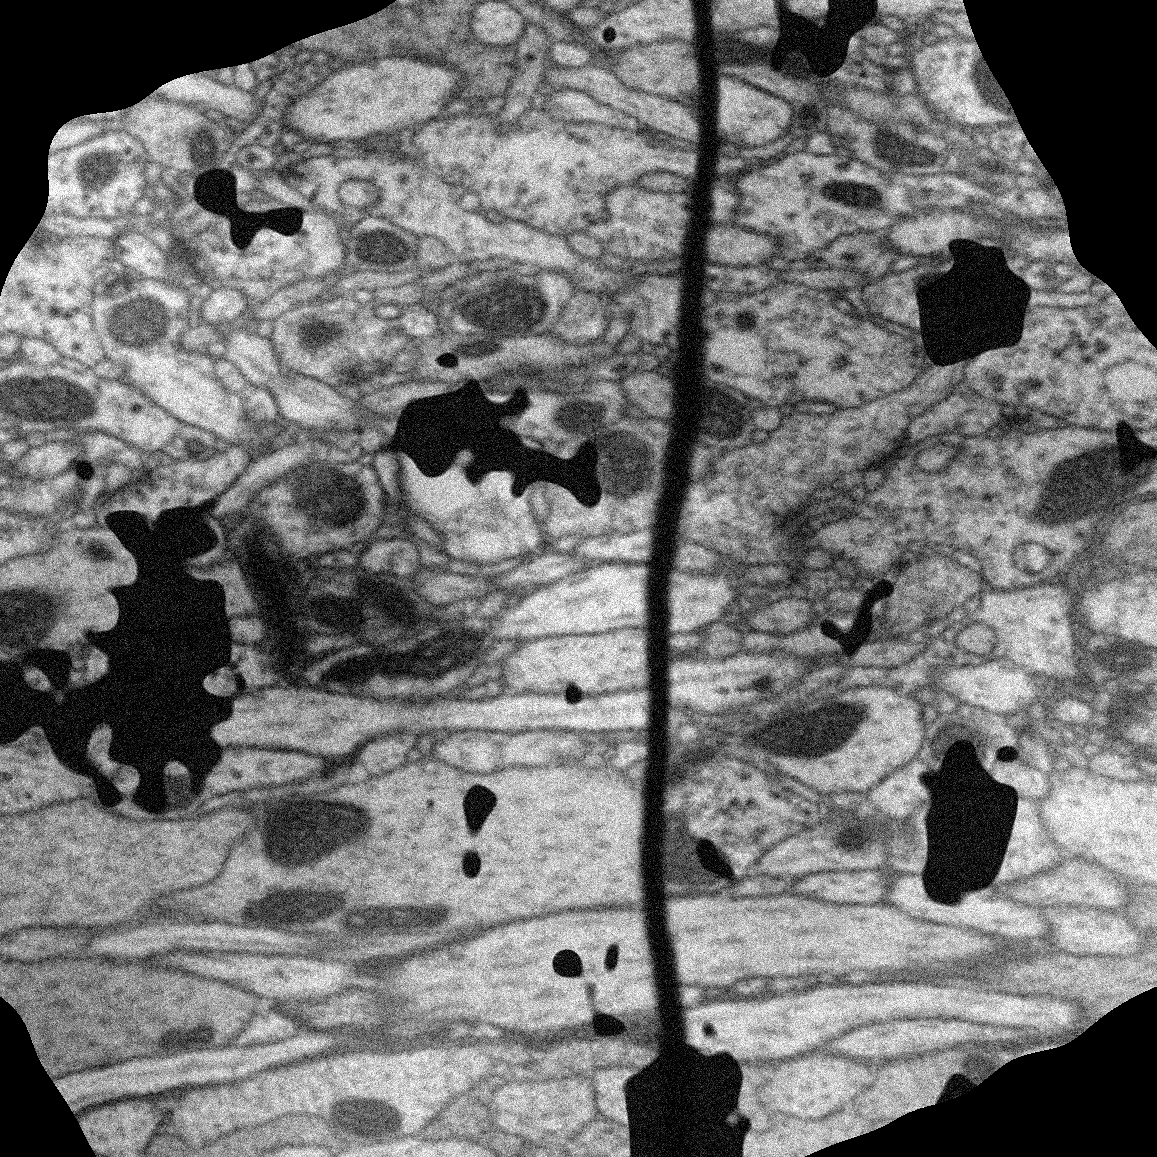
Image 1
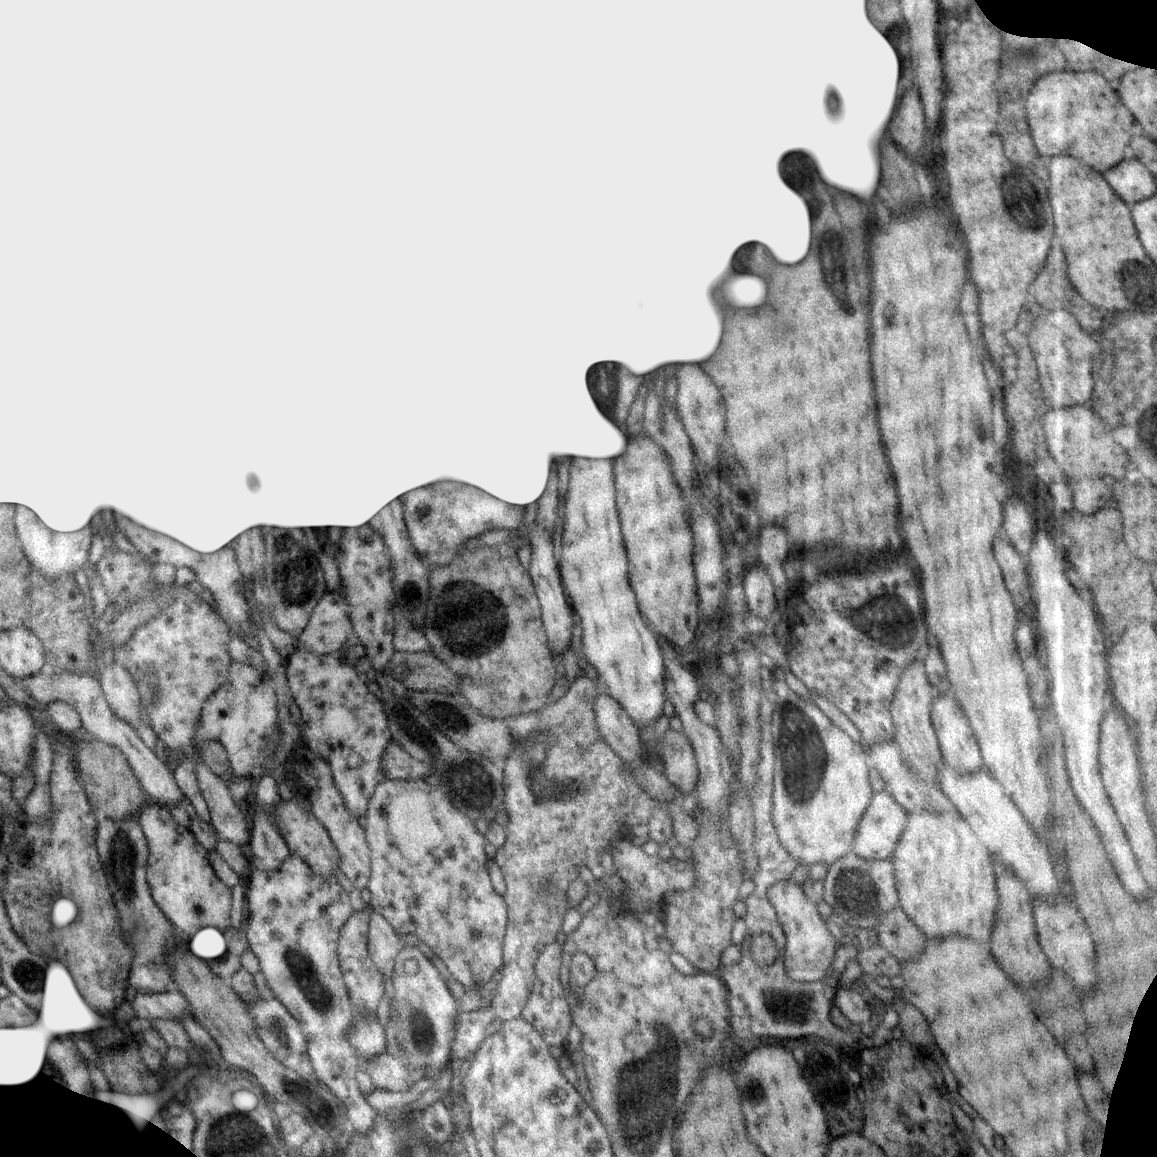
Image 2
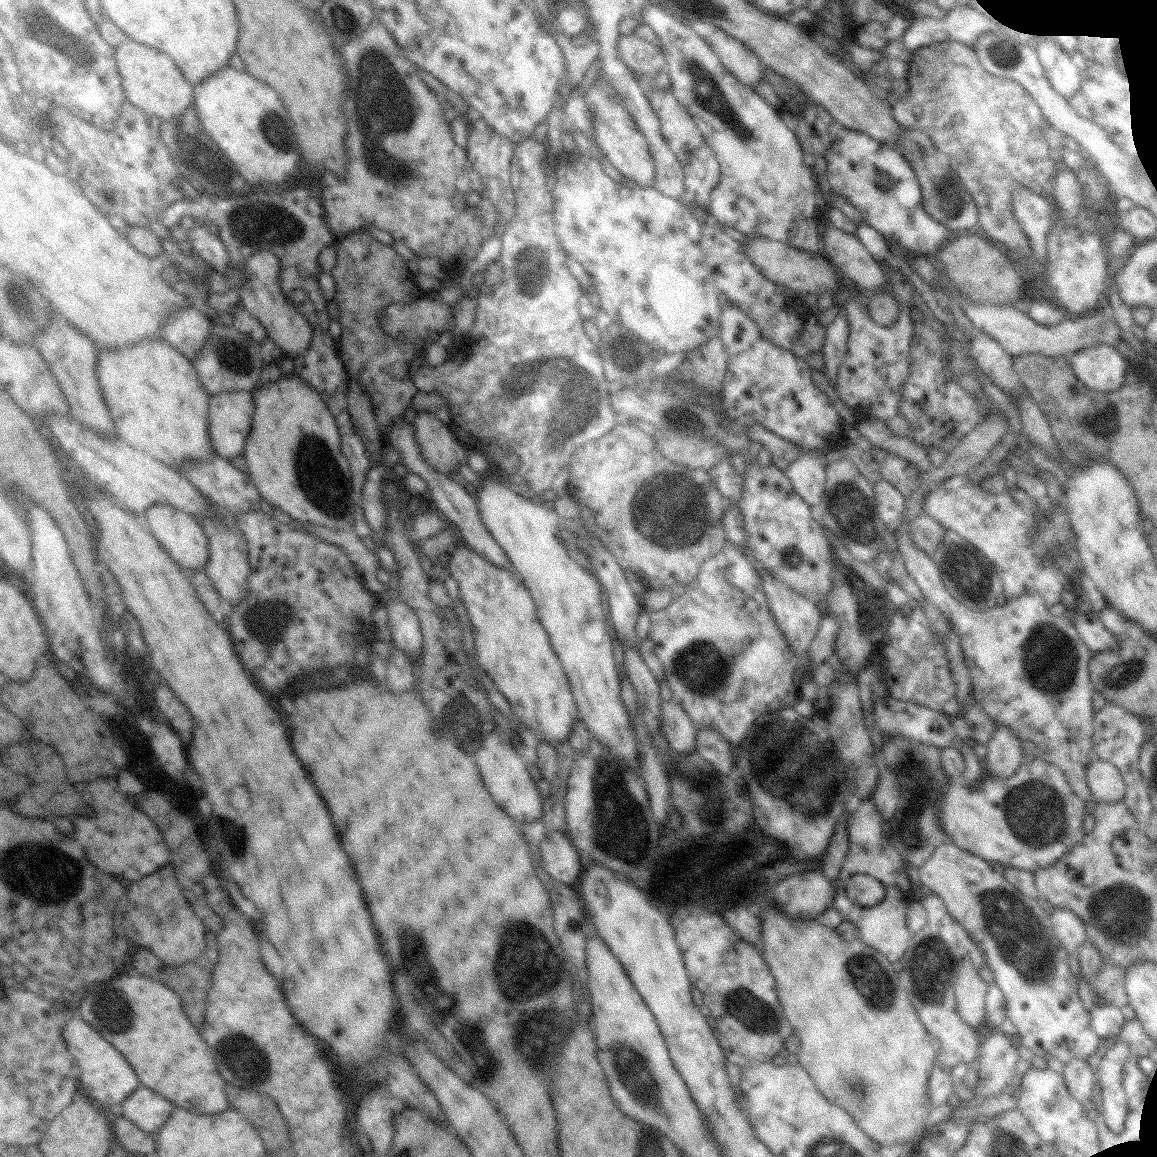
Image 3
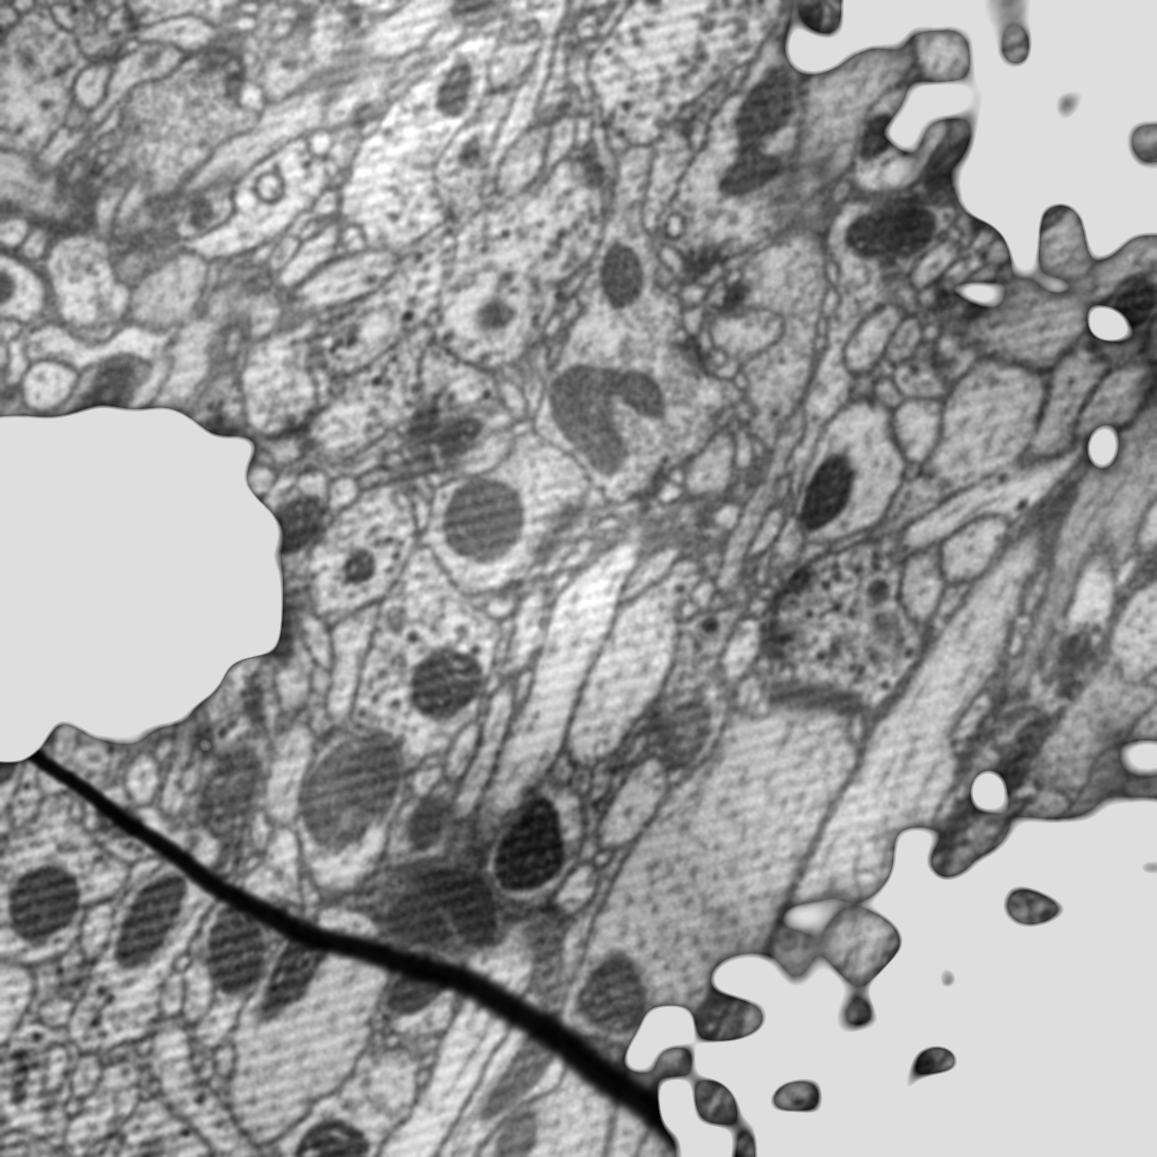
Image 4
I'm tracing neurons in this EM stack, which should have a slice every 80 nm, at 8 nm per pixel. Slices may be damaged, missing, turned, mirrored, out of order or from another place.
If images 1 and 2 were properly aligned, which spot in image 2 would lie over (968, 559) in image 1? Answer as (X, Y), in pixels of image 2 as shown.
(684, 970)

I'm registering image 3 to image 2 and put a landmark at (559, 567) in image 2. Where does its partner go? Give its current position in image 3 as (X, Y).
(598, 585)

